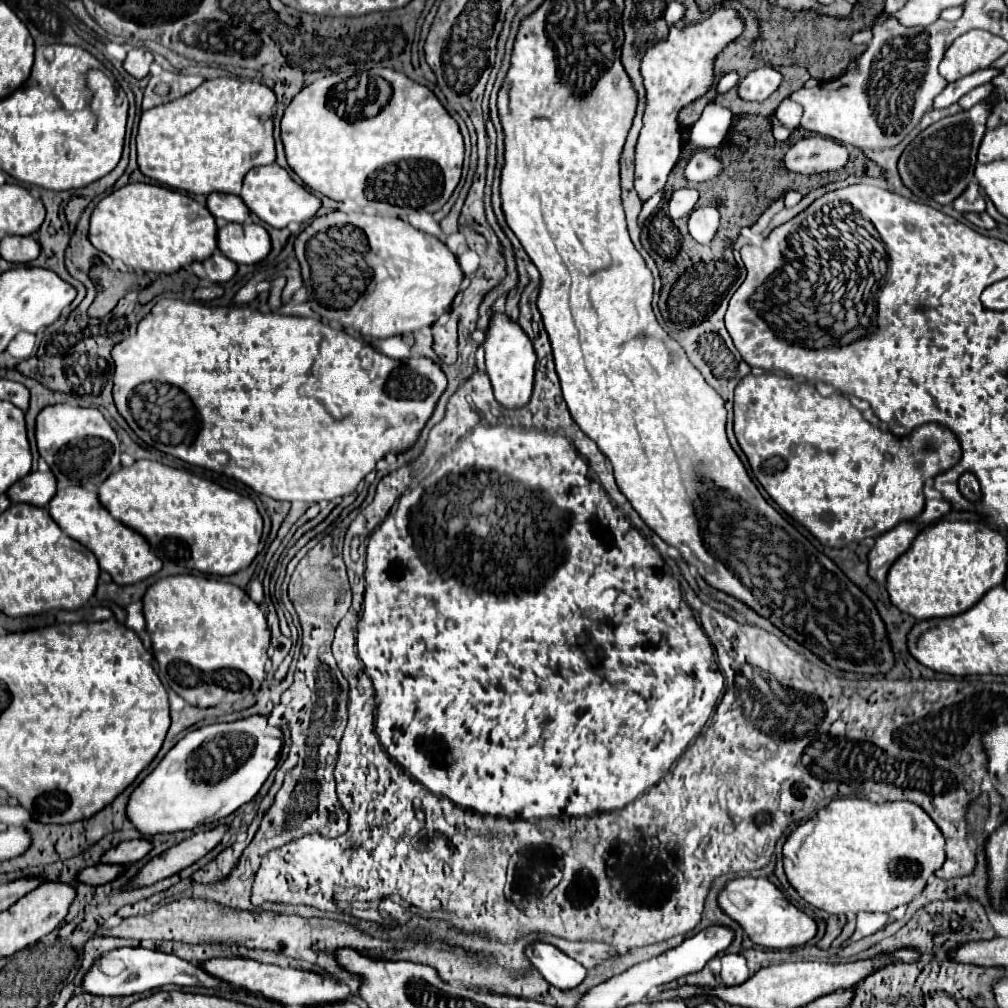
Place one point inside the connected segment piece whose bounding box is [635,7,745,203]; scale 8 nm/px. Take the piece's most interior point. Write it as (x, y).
(682, 66)

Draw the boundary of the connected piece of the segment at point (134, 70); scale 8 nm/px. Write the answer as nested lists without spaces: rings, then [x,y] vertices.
[[[131,49],[123,61],[123,69],[135,79],[143,79],[149,75],[151,61],[153,61],[153,55],[147,49]]]

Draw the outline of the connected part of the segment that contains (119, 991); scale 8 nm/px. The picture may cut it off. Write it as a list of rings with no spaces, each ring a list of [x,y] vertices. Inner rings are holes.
[[[121,947],[121,949],[113,949],[113,951],[105,951],[99,959],[95,959],[95,963],[91,965],[91,969],[85,973],[83,981],[81,981],[81,989],[85,993],[91,995],[107,995],[107,997],[123,997],[123,995],[133,995],[133,993],[143,993],[143,991],[151,991],[163,985],[199,985],[199,987],[219,987],[225,985],[223,981],[207,975],[201,967],[197,967],[195,963],[183,961],[177,955],[169,955],[157,949],[145,949],[145,947]],[[113,963],[121,963],[121,971],[113,973],[111,967]]]

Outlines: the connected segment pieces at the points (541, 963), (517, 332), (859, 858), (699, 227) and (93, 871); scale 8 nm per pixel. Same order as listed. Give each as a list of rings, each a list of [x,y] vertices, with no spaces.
[[[549,943],[527,945],[525,957],[543,975],[543,979],[559,989],[573,989],[587,975],[587,969],[583,965],[579,965],[575,959],[567,957],[563,951]]]
[[[495,313],[491,317],[487,337],[483,341],[483,349],[485,349],[485,369],[491,379],[495,399],[507,409],[523,407],[523,403],[527,403],[527,399],[531,397],[533,371],[535,371],[535,361],[537,361],[533,343],[527,337],[527,333],[519,327],[519,323],[511,321],[505,313]]]
[[[843,797],[843,799],[835,799],[831,801],[827,807],[823,807],[815,817],[807,819],[805,823],[801,823],[785,841],[783,845],[783,867],[785,867],[785,875],[787,875],[787,881],[793,885],[793,889],[799,893],[801,899],[805,899],[807,903],[811,903],[813,907],[817,909],[823,909],[827,913],[833,913],[833,915],[841,915],[841,913],[861,913],[861,911],[867,911],[867,913],[891,913],[895,907],[899,905],[905,905],[909,901],[913,901],[915,895],[919,895],[923,891],[923,887],[927,885],[927,879],[929,875],[933,875],[945,861],[945,851],[943,851],[943,835],[939,831],[939,827],[935,827],[933,819],[927,817],[927,813],[917,807],[915,803],[909,803],[909,801],[895,801],[895,803],[883,803],[883,805],[877,805],[877,803],[871,803],[867,799],[857,799],[857,797]]]
[[[697,207],[689,215],[689,233],[697,243],[711,243],[719,227],[719,211],[715,207]]]
[[[93,865],[93,867],[85,867],[83,871],[77,873],[77,881],[87,883],[87,885],[103,885],[113,881],[119,873],[123,871],[121,865]]]

